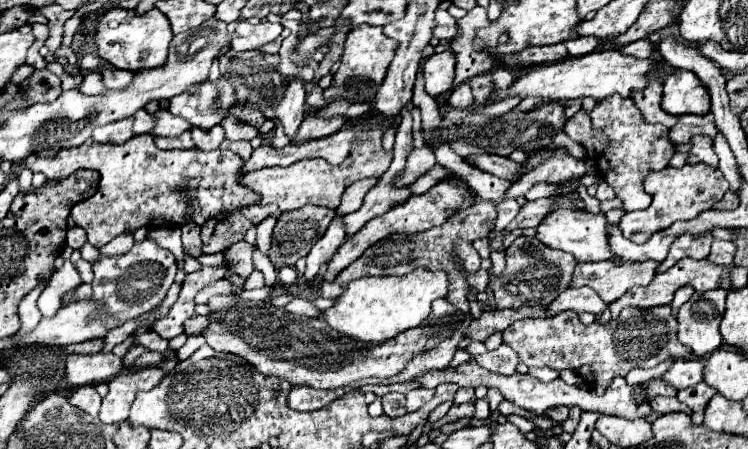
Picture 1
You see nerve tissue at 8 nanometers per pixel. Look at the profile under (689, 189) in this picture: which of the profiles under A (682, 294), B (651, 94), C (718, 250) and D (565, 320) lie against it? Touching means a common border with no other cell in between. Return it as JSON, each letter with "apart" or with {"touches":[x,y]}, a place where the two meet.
{"A":"apart","B":"apart","C":"apart","D":"apart"}

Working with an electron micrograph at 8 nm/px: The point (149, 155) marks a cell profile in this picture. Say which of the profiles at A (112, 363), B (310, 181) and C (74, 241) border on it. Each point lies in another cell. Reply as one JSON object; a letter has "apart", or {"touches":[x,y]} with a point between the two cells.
{"A":"apart","B":{"touches":[251,190]},"C":{"touches":[83,230]}}

